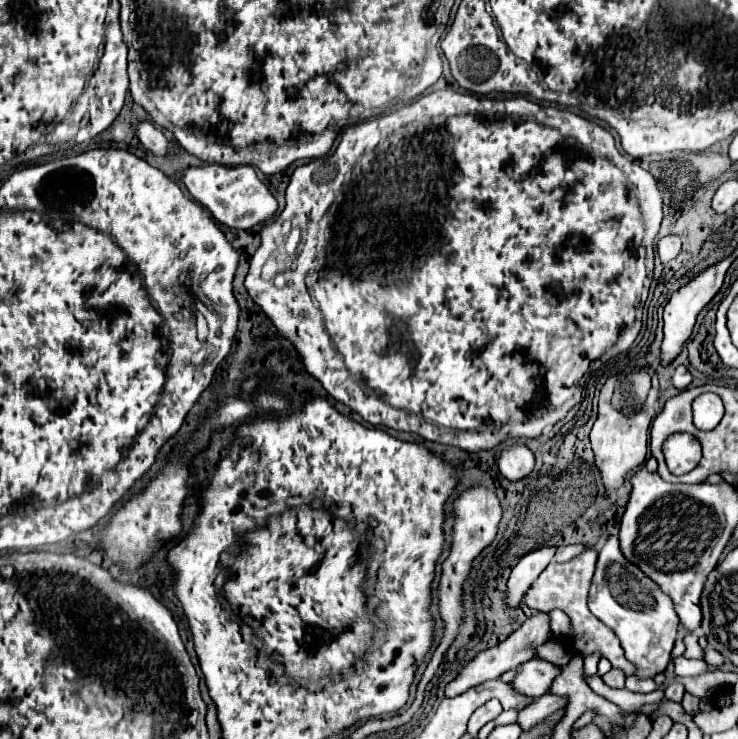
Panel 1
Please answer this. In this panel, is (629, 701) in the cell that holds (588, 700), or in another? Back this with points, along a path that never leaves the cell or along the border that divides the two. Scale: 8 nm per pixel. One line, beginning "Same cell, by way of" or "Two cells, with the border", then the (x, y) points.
Two cells, with the border (585, 675), (584, 681), (587, 681), (593, 692), (606, 698), (608, 701), (614, 702), (623, 712), (626, 712), (628, 717)

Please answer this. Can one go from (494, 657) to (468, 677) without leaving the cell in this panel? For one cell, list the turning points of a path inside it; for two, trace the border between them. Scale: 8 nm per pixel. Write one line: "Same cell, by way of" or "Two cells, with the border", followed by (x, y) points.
Same cell, by way of (499, 660)

